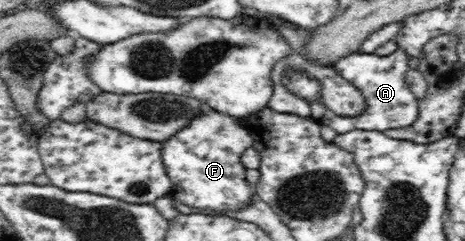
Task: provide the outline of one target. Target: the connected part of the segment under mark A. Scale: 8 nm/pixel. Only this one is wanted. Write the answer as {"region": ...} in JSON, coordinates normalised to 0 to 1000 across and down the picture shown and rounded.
{"region":[[[856,203],[845,224],[815,232],[804,220],[763,224],[731,241],[718,270],[720,299],[753,340],[783,394],[785,456],[768,481],[727,481],[705,473],[705,448],[669,448],[669,485],[688,523],[708,523],[723,556],[740,556],[755,539],[832,544],[884,523],[899,485],[899,411],[873,357],[877,282],[875,224]]]}

